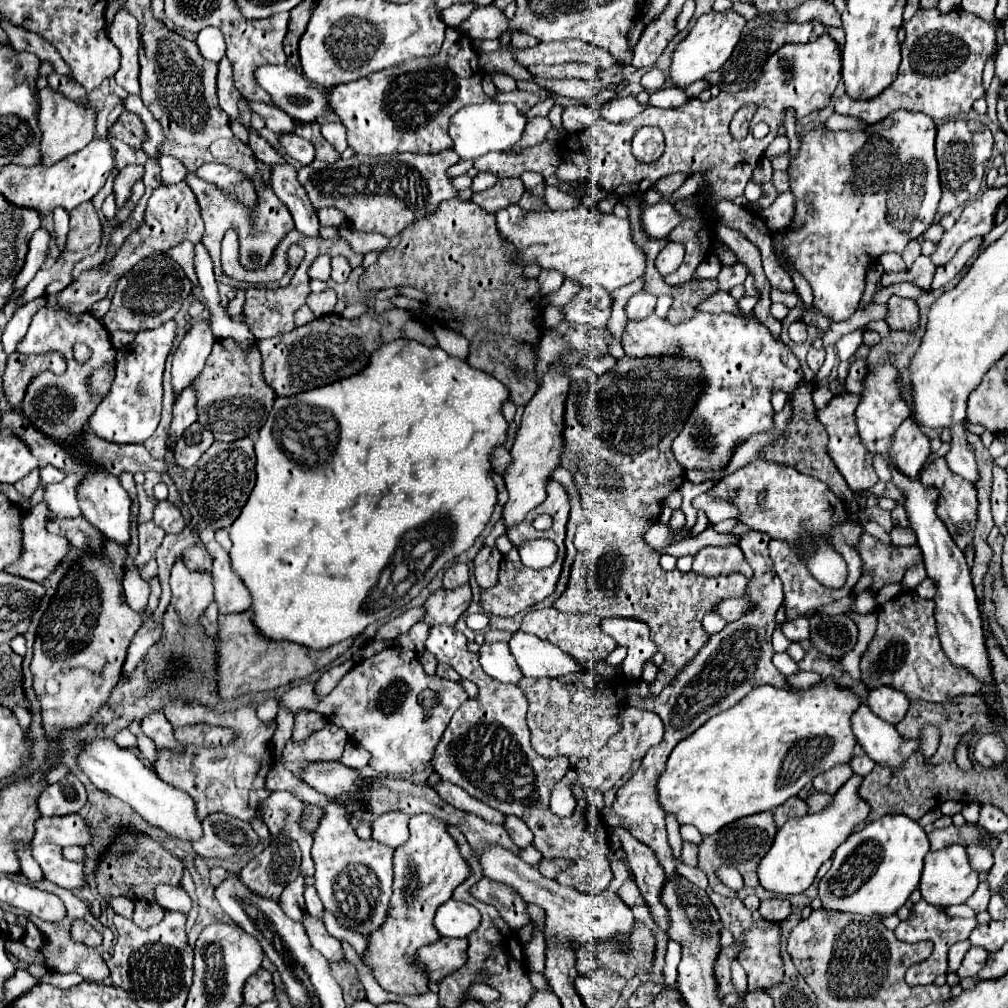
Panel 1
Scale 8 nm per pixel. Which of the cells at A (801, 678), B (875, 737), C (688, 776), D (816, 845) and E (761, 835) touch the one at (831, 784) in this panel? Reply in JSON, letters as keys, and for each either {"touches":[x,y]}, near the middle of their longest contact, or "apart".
{"A":"apart","B":"apart","C":{"touches":[829,769]},"D":{"touches":[842,785]},"E":"apart"}

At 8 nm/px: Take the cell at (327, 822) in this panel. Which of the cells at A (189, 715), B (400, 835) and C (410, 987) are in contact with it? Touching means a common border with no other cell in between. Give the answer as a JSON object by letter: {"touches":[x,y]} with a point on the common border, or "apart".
{"A":{"touches":[266,776]},"B":{"touches":[382,843]},"C":{"touches":[390,894]}}

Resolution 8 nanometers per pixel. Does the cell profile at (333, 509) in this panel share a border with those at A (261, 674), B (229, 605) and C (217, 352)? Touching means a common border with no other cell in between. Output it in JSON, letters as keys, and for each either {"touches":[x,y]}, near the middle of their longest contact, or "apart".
{"A":{"touches":[265,636]},"B":{"touches":[239,578]},"C":{"touches":[267,418]}}

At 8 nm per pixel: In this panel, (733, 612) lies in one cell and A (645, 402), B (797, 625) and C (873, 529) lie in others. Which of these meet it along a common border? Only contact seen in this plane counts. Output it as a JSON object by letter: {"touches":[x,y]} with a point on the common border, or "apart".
{"A":{"touches":[728,598]},"B":"apart","C":"apart"}

